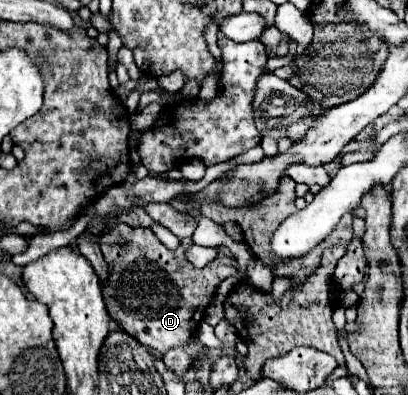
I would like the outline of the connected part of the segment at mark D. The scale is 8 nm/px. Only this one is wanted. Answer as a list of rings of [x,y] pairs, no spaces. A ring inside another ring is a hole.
[[[117,224],[107,232],[107,250],[103,250],[109,264],[107,294],[103,294],[107,310],[127,334],[161,356],[171,348],[189,342],[191,332],[193,336],[197,334],[195,330],[199,328],[217,286],[239,268],[233,258],[225,256],[223,246],[207,268],[195,268],[185,258],[191,244],[191,238],[183,238],[177,250],[169,250],[149,228],[131,228],[127,224]],[[121,240],[127,240],[127,246],[119,246]]]

